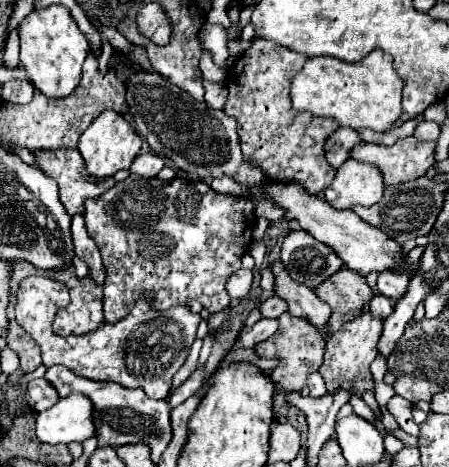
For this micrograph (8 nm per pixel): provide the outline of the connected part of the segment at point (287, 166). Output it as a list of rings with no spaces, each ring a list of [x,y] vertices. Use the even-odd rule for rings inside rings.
[[[255,39],[253,45],[247,51],[243,51],[241,57],[235,61],[235,65],[227,71],[225,83],[229,89],[229,97],[227,97],[223,111],[237,121],[239,143],[241,143],[241,151],[243,151],[245,159],[249,159],[249,163],[257,165],[263,171],[267,181],[271,181],[271,183],[299,181],[307,193],[317,195],[319,191],[329,187],[329,183],[333,181],[335,171],[337,171],[325,159],[325,143],[339,129],[339,123],[337,123],[337,119],[315,117],[311,113],[293,109],[291,97],[289,97],[291,79],[303,69],[305,61],[307,61],[307,57],[297,51],[291,51],[283,45],[275,45],[273,41]]]

